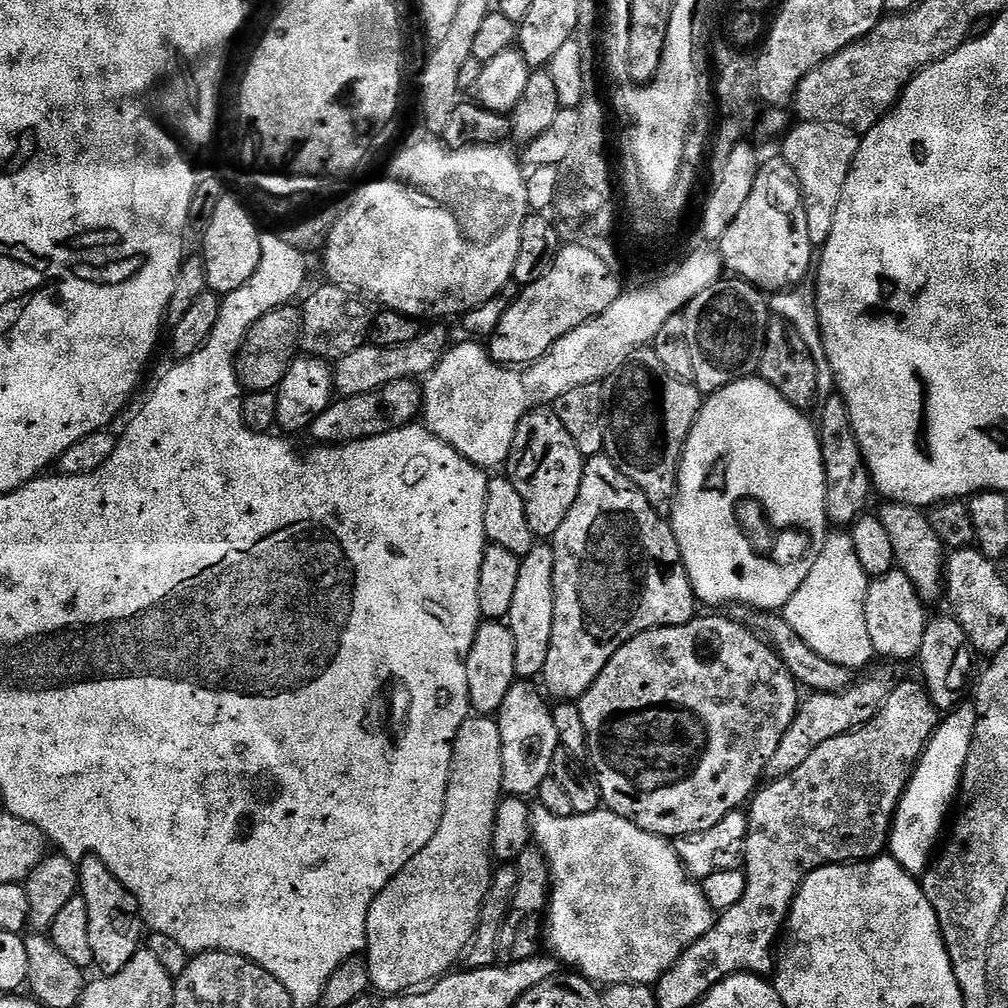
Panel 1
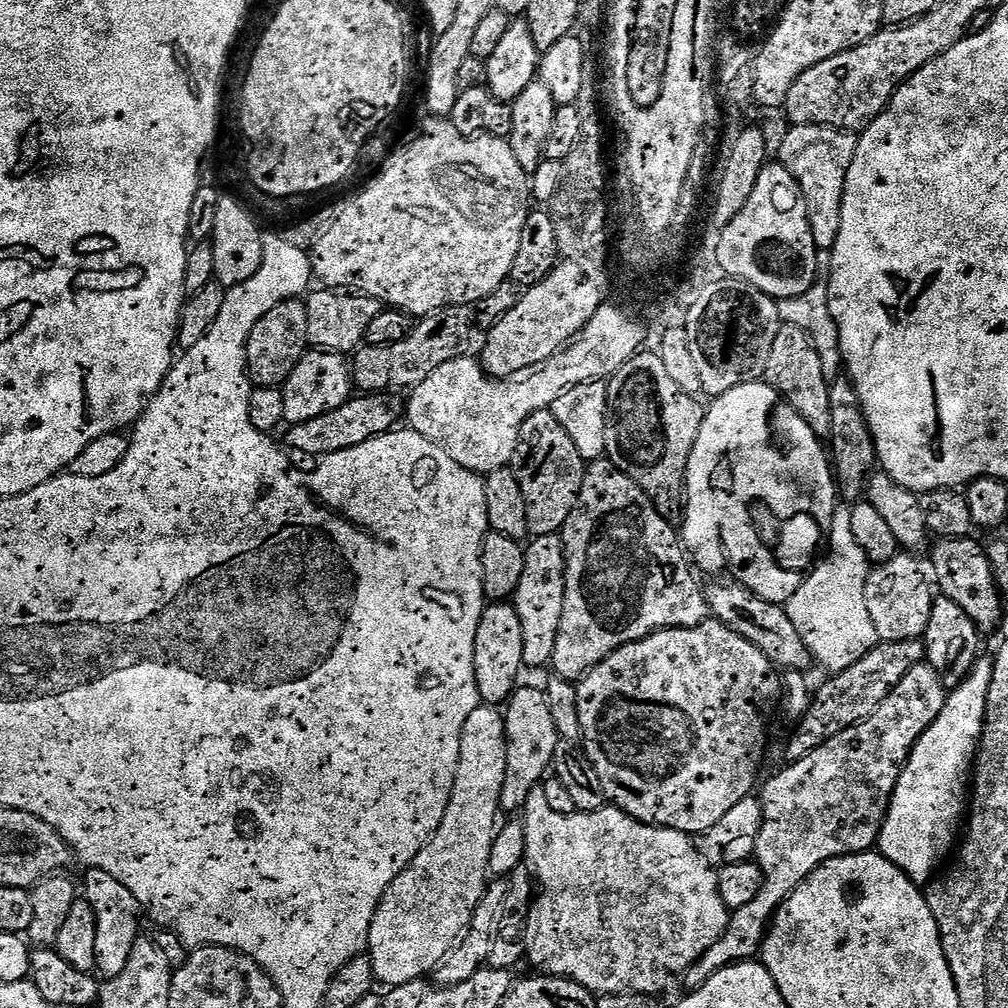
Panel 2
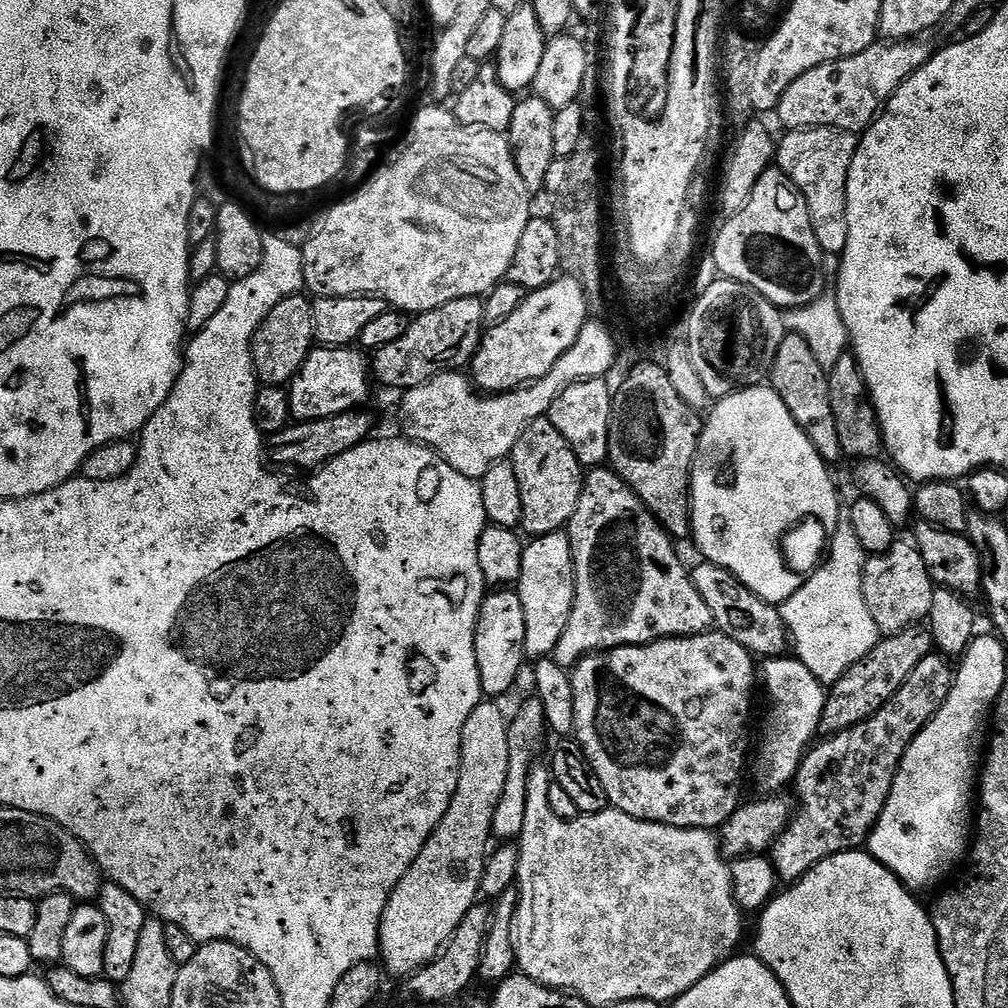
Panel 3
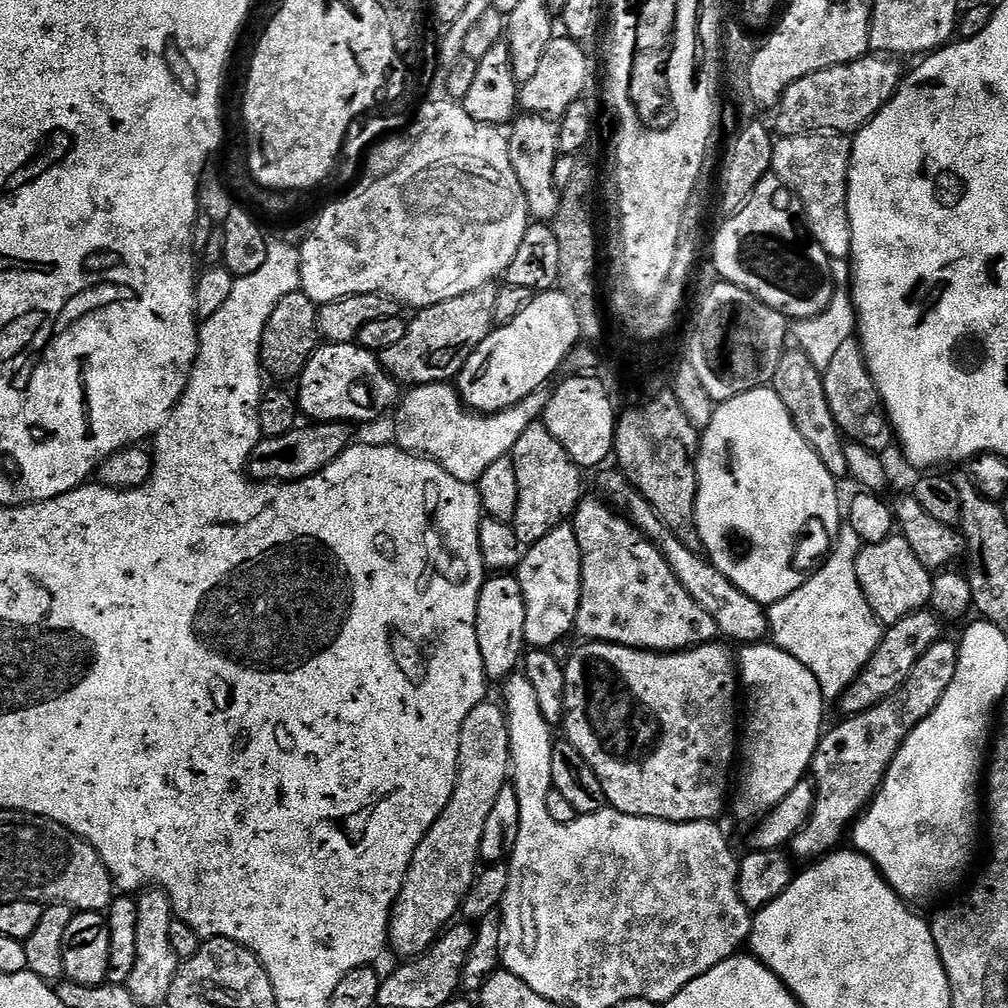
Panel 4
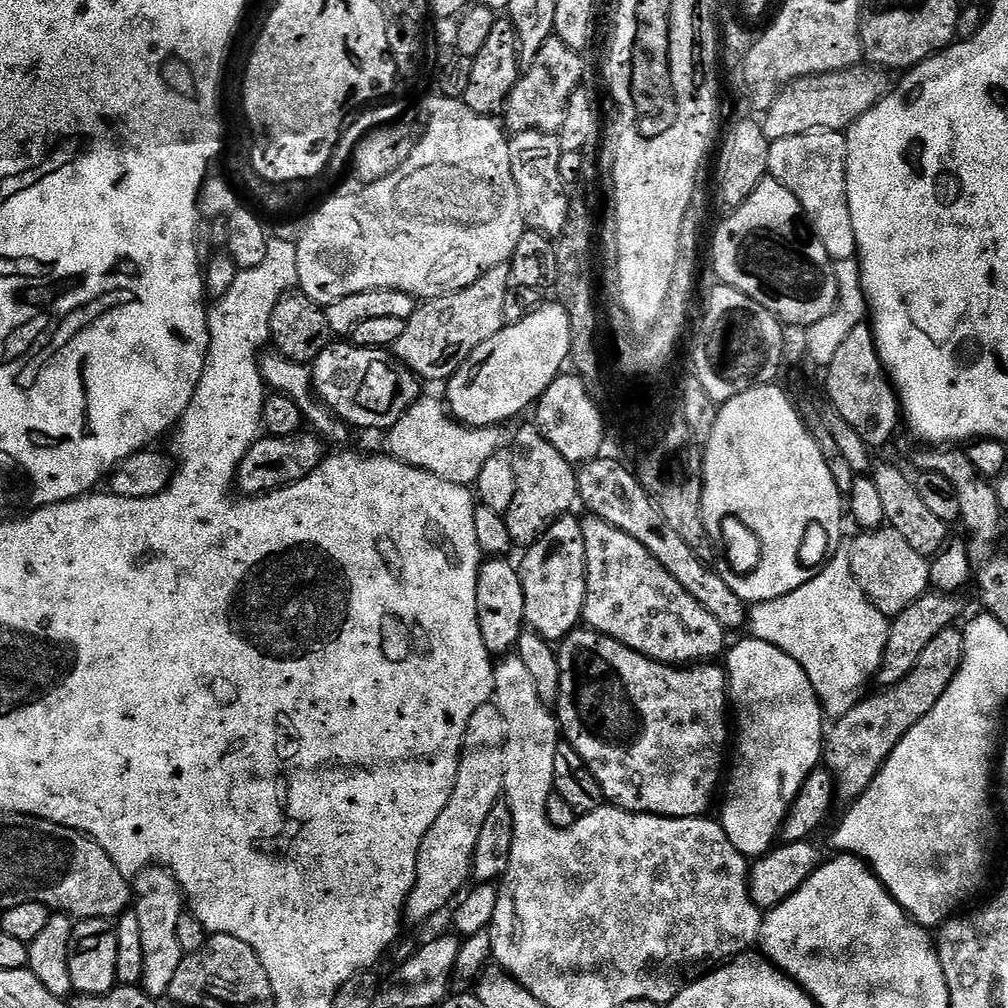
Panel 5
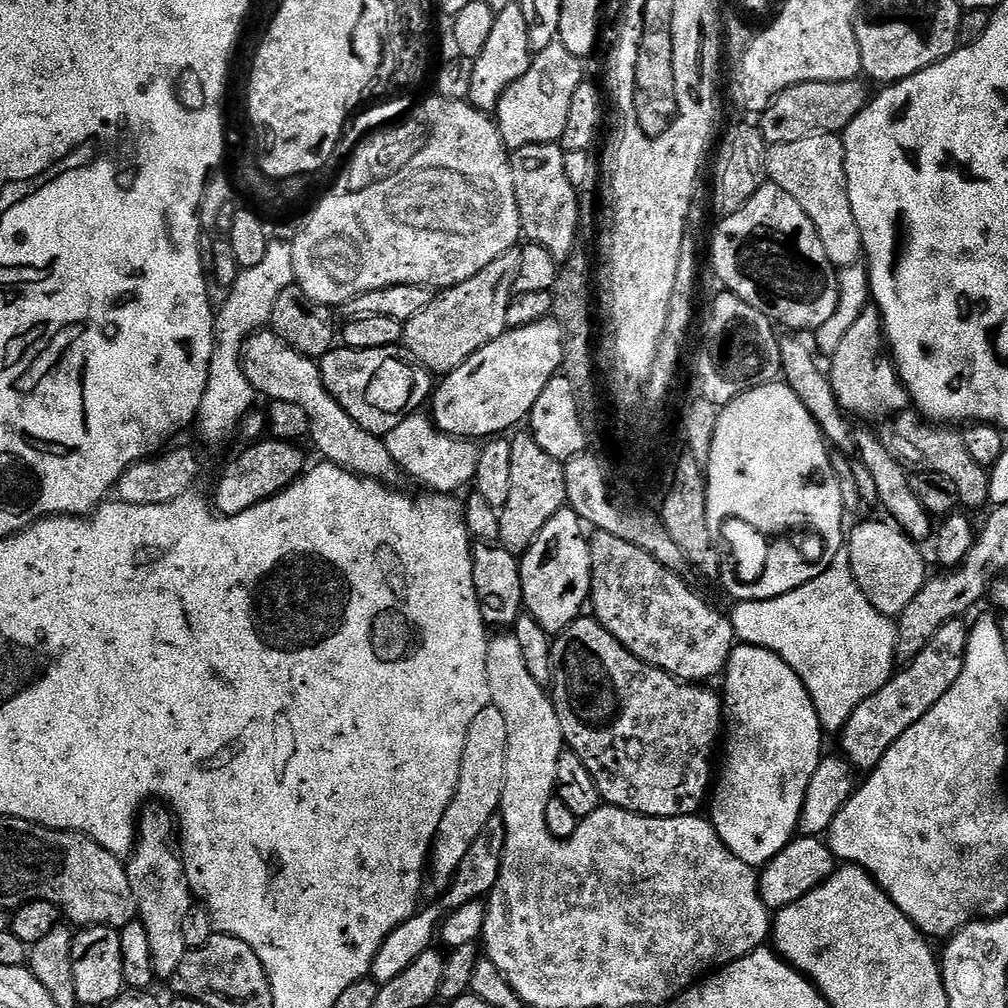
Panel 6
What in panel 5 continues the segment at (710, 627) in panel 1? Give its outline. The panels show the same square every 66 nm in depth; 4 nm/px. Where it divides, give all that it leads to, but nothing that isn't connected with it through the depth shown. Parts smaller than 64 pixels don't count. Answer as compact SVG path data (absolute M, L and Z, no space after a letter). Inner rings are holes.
M581 626L572 631L565 640L559 641L558 651L556 653L558 658L558 670L562 670L562 682L558 686L558 698L554 705L554 715L559 723L560 731L563 739L570 745L574 746L574 750L578 750L578 754L586 762L586 766L590 770L590 774L594 774L594 778L598 778L598 782L602 786L604 791L605 801L609 805L617 808L625 808L627 812L647 812L649 816L668 816L671 820L677 820L678 818L694 818L695 816L703 817L704 812L712 804L712 795L716 792L716 787L720 784L720 767L725 767L726 764L726 752L724 756L724 747L729 747L730 744L730 701L728 698L728 674L723 667L719 668L719 663L716 662L701 662L691 666L673 666L670 664L660 664L656 660L652 660L649 656L643 656L642 653L634 651L630 646L626 646L622 642L618 642L614 638L609 636L603 636L601 632L594 632L587 627Z

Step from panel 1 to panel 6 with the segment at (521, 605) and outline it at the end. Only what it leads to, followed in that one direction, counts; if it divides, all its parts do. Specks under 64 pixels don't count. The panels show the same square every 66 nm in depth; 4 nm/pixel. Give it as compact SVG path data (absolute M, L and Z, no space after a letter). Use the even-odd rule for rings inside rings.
M565 506L562 510L558 510L558 514L554 514L554 518L550 518L550 522L546 522L546 526L542 526L542 531L530 546L530 550L526 550L524 555L519 557L523 611L532 616L534 622L542 626L542 630L550 634L558 634L566 630L566 626L573 624L585 611L592 594L592 563L590 562L592 545L586 532L584 536L584 531L586 525L580 519L580 515L573 508Z

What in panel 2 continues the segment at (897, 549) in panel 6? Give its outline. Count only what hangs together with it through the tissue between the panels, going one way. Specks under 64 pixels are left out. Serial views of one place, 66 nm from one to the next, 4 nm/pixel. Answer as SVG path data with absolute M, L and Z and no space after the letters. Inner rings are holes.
M898 554L894 558L890 558L890 562L875 565L866 577L866 611L870 613L870 622L874 622L877 641L890 644L906 642L907 640L919 640L926 630L926 622L930 622L934 588L926 572L926 577L924 577L919 562L912 556L915 555Z

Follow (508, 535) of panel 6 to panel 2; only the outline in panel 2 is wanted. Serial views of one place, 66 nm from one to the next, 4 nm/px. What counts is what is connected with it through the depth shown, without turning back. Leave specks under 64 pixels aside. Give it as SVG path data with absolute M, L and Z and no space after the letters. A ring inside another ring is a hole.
M552 411L530 414L530 418L522 422L510 467L518 478L518 490L522 490L522 498L526 498L529 533L533 537L557 535L563 529L566 518L570 518L576 508L586 462Z

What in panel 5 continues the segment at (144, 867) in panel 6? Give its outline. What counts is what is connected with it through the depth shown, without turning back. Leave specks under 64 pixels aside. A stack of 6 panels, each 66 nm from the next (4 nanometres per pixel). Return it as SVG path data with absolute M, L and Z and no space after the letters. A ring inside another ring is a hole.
M153 866L142 870L131 881L134 893L134 911L138 927L142 933L142 958L144 959L144 978L142 987L153 998L167 997L170 982L185 958L182 946L178 946L178 918L186 910L184 893L167 868Z

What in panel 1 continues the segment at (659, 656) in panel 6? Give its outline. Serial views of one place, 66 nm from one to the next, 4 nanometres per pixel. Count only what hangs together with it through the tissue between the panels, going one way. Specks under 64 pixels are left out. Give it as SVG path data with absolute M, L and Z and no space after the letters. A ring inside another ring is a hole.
M601 454L585 459L582 486L578 490L578 498L574 502L574 506L570 506L570 514L566 514L562 526L558 526L558 530L550 537L550 546L554 550L554 634L552 635L550 654L546 657L542 684L545 684L543 687L549 693L552 691L557 696L555 698L557 701L579 702L590 690L590 686L596 681L598 674L602 674L602 670L606 670L610 658L614 658L616 651L638 634L651 628L682 626L696 619L698 615L698 601L690 586L686 566L680 560L680 547L671 523L656 513L654 506L650 506L646 494L642 490L638 490L638 486L634 486L634 482L630 482L630 478L626 478L626 474L622 474L622 470L618 470L618 466L614 466L614 462L609 456Z

